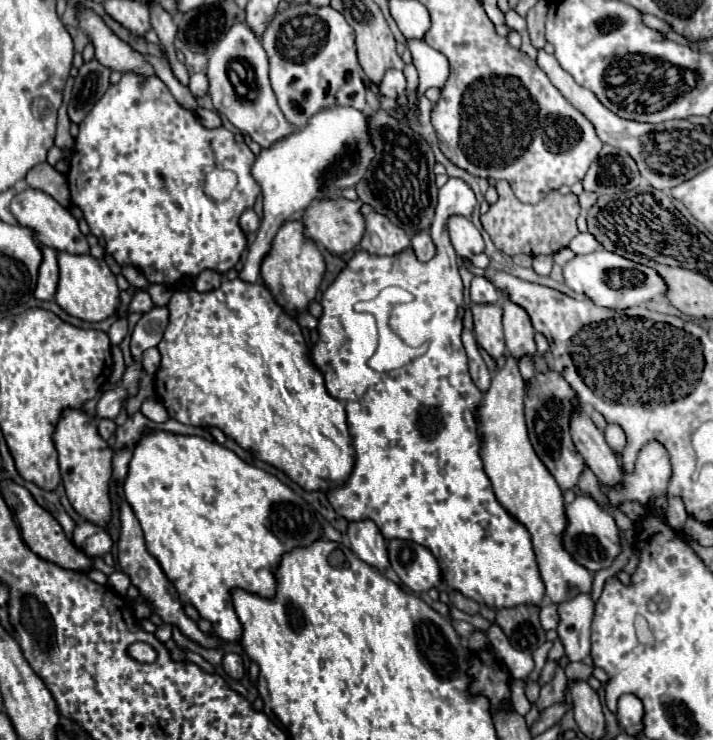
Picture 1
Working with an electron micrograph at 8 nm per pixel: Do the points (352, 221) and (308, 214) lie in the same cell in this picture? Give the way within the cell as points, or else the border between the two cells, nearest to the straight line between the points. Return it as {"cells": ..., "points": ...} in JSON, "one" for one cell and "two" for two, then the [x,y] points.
{"cells":"one","points":[[352,220]]}

